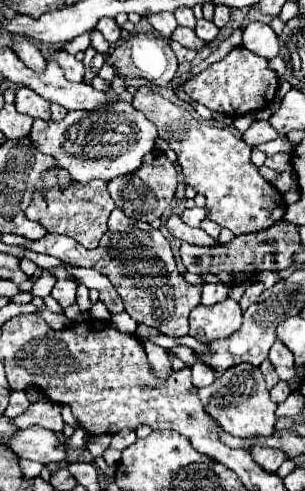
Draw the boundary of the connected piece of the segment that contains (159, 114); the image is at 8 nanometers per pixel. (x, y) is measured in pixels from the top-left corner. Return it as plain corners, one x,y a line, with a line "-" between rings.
149,87
137,89
133,95
133,107
157,125
159,137
165,139
177,153
185,185
191,185
197,193
205,195
205,207
209,209
207,219
215,221
219,227
227,227
235,235
259,233
261,229
269,229
283,219
283,195
277,191
275,199
275,187
259,175
249,157
251,149
241,137
233,135
225,127
215,127
211,123
195,119
185,107
173,105
159,93
153,93

